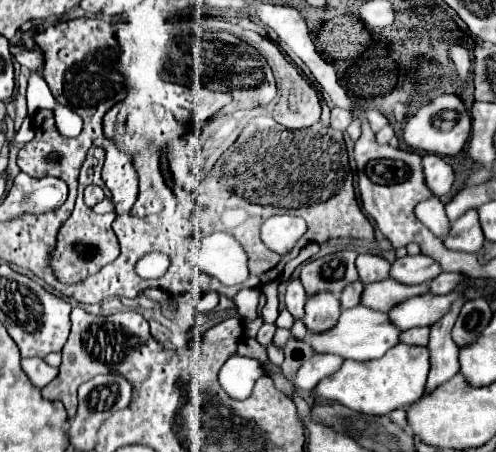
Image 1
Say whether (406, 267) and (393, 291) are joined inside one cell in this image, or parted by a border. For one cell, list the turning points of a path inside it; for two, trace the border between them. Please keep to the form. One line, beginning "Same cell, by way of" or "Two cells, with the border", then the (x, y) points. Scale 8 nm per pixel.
Two cells, with the border (389, 276), (392, 279), (396, 279), (396, 281), (399, 281), (400, 283), (405, 283), (407, 286), (414, 286), (425, 282), (429, 282)

